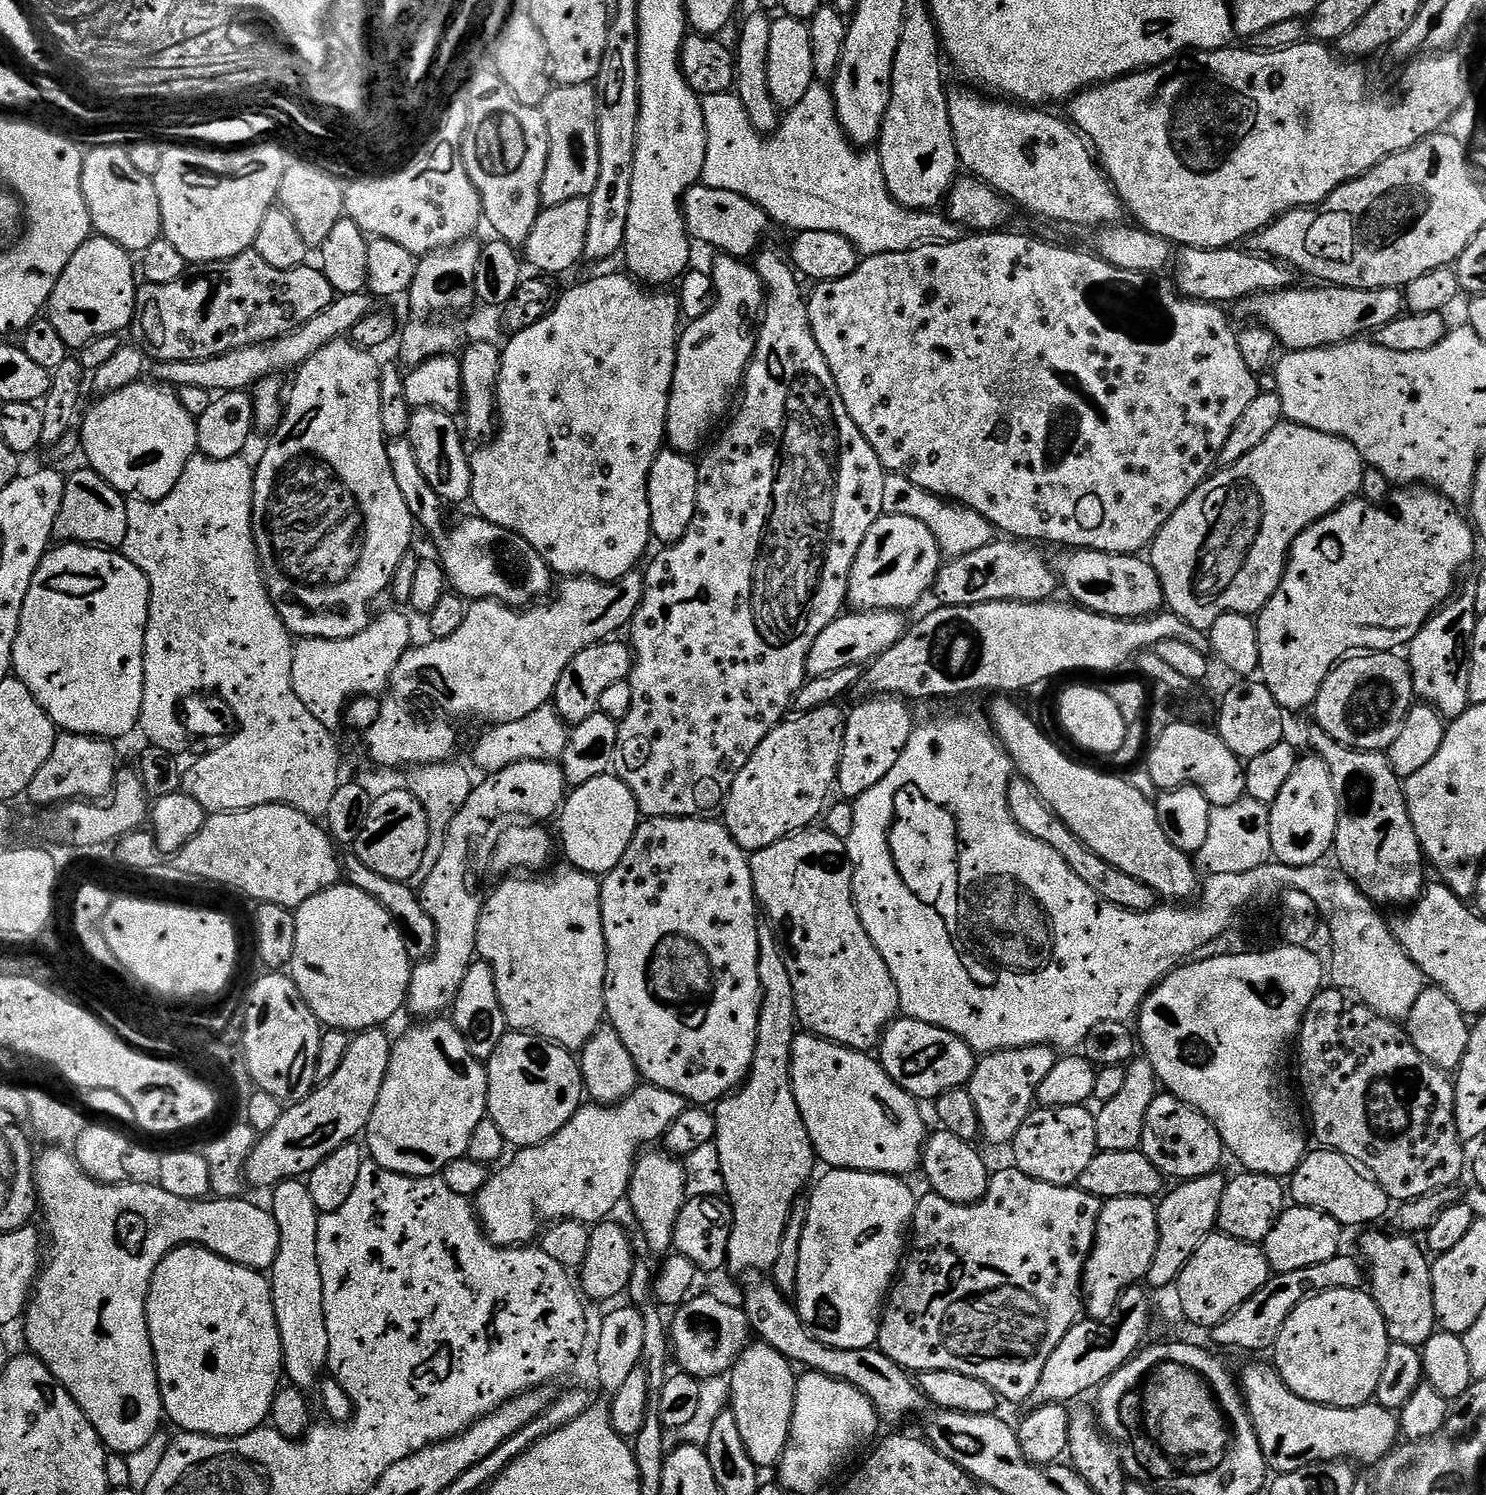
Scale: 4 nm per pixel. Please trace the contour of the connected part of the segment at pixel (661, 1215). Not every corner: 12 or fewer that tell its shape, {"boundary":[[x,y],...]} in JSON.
{"boundary":[[664,1150],[632,1171],[626,1204],[646,1244],[672,1240],[684,1165]]}

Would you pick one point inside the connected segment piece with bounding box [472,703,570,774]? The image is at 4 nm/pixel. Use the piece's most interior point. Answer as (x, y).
(543, 735)

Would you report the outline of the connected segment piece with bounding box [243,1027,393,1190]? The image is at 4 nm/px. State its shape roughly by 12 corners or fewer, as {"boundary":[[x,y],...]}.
{"boundary":[[351,1037],[334,1078],[285,1107],[244,1179],[307,1177],[374,1114],[393,1041]]}

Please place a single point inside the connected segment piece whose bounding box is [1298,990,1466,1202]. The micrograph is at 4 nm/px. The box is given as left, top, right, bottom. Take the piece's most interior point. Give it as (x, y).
(1340, 1052)

